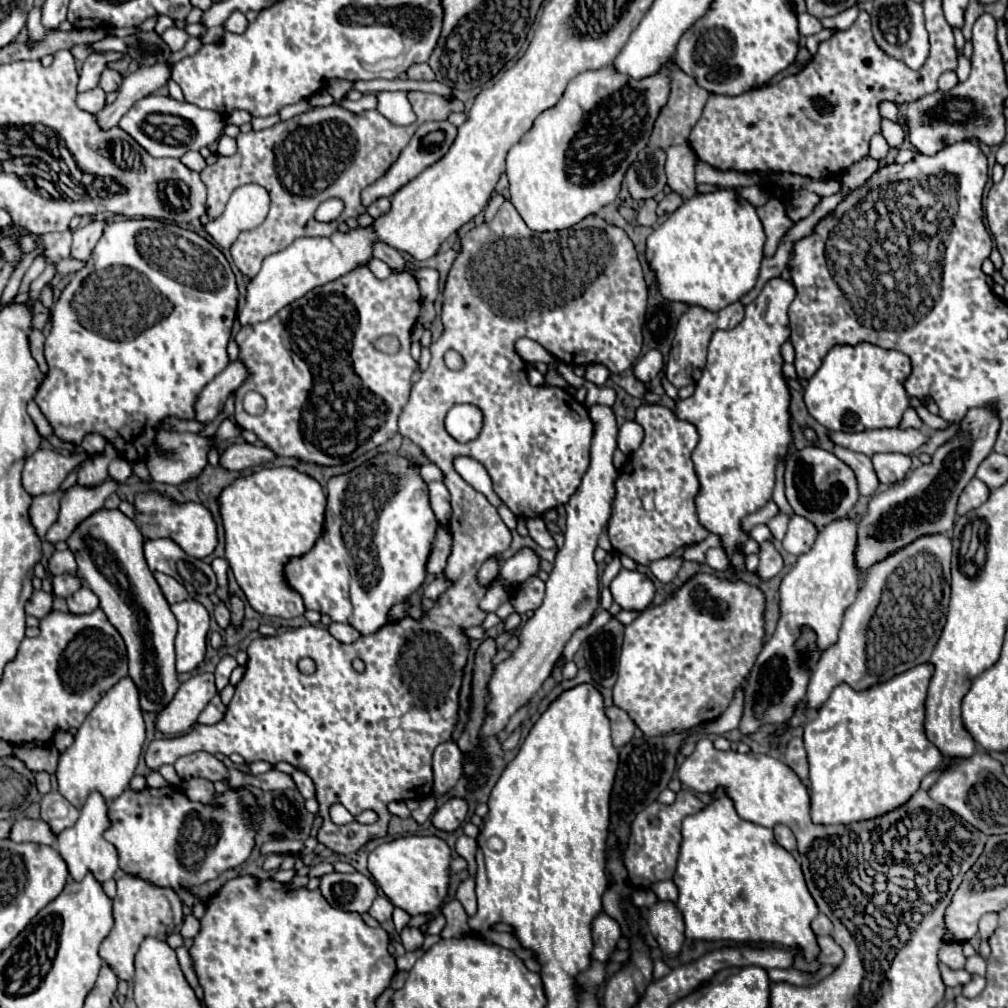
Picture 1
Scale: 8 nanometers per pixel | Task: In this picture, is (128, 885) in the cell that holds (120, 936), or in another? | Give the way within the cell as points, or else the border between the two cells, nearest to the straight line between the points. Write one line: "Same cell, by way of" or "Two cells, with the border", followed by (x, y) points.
Same cell, by way of (123, 909)

